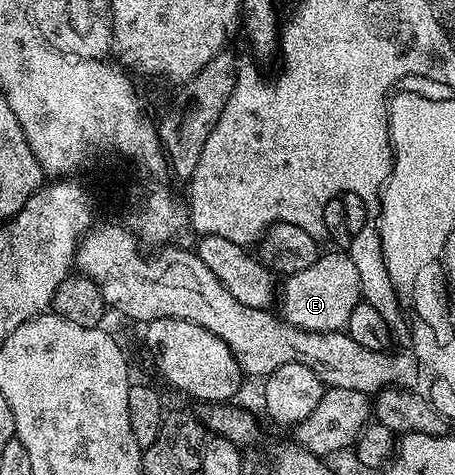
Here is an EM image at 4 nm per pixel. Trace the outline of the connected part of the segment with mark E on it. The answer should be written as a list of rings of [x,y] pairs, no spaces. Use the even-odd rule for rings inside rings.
[[[322,253],[311,264],[311,268],[303,268],[303,272],[295,272],[284,279],[279,286],[279,302],[281,298],[280,317],[292,326],[311,332],[344,331],[349,324],[351,312],[362,302],[359,274],[348,253]]]

